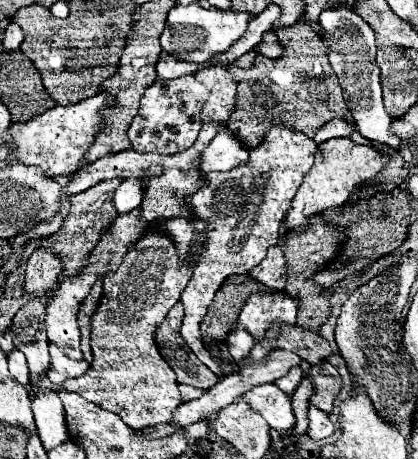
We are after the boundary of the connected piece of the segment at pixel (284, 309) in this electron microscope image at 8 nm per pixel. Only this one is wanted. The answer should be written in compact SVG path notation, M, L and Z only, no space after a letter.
M255 293L245 301L243 311L239 313L239 323L255 335L255 341L261 343L267 337L267 331L273 321L295 323L299 309L299 299L289 293Z

